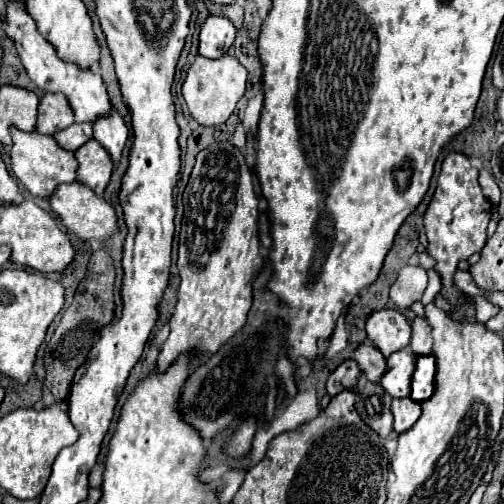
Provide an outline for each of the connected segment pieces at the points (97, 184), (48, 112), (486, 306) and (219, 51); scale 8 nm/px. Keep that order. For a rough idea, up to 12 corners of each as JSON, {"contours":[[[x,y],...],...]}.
{"contours":[[[90,139],[74,155],[76,181],[102,195],[114,163]],[[46,93],[38,105],[36,131],[54,135],[74,123],[60,93]],[[474,297],[476,319],[486,323],[498,307],[484,297]],[[210,15],[200,31],[198,53],[222,57],[232,47],[236,27]]]}

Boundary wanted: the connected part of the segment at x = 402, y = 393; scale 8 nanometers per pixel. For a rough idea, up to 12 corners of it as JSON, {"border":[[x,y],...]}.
{"border":[[410,347],[386,359],[380,379],[392,397],[408,397],[416,355]]}

